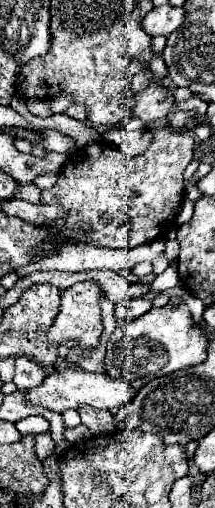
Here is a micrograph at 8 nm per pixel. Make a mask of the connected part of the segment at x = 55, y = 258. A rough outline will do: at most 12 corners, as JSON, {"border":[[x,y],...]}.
{"border":[[166,241],[136,249],[68,243],[16,271],[122,271],[154,261]]}

